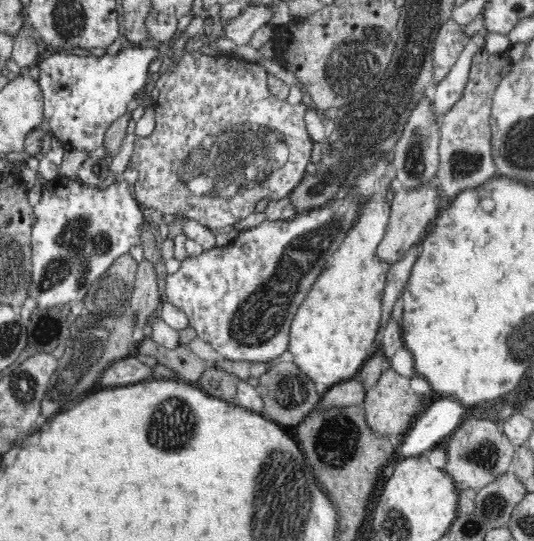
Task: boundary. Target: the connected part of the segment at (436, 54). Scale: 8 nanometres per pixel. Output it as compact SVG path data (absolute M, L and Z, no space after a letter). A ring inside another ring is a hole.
M448 19L438 29L434 51L432 51L433 79L436 85L450 73L467 40L463 27L452 19Z

